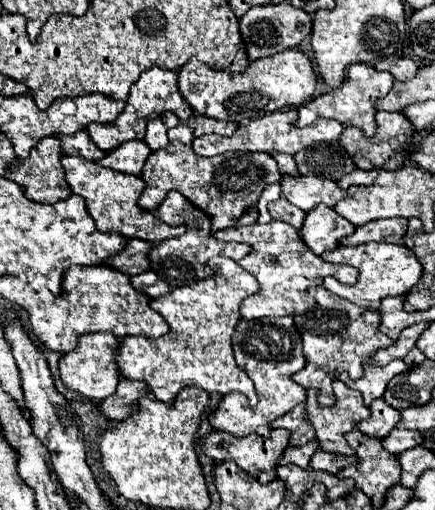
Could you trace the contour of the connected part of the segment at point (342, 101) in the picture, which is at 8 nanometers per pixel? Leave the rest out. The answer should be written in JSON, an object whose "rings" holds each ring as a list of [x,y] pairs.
{"rings":[[[352,64],[348,68],[346,80],[342,82],[340,88],[330,90],[298,108],[298,126],[308,126],[318,118],[334,118],[334,120],[342,122],[342,126],[356,126],[366,136],[374,136],[374,132],[376,132],[374,102],[390,92],[392,82],[394,82],[394,78],[390,76],[390,72],[378,72],[366,64]]]}

